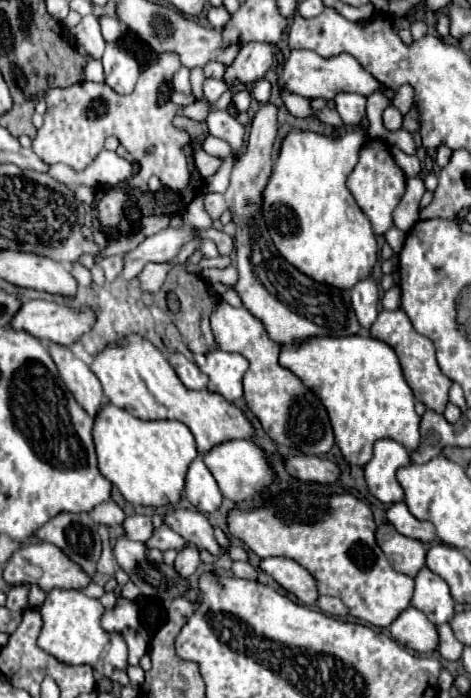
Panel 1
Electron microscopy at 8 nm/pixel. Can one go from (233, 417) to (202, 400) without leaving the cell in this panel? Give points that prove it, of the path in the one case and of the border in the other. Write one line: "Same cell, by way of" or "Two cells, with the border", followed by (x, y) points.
Same cell, by way of (216, 416)

